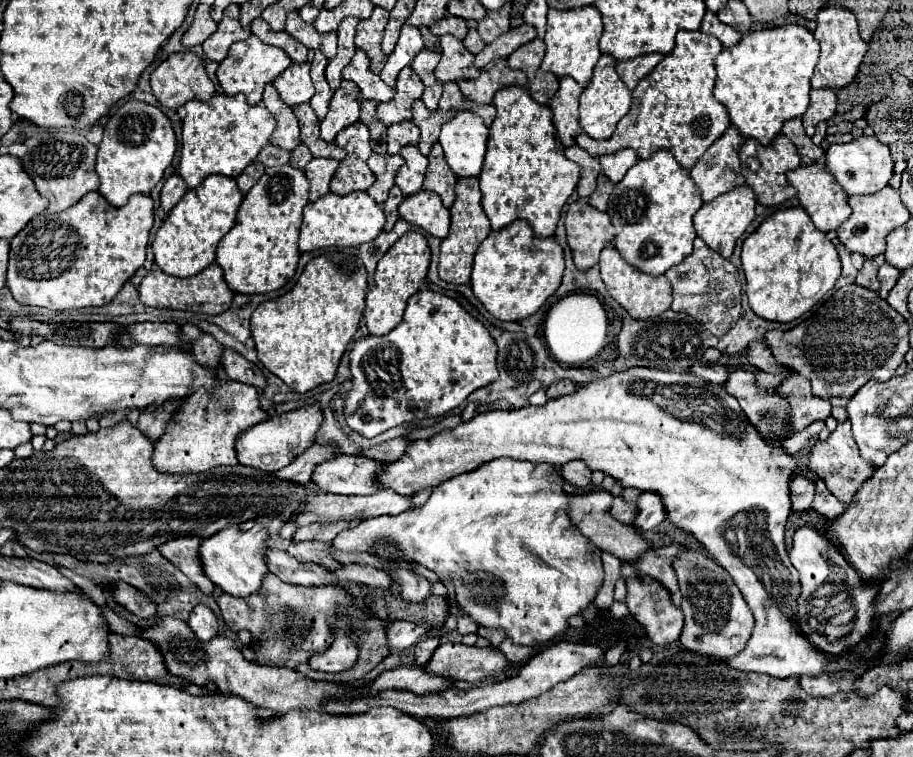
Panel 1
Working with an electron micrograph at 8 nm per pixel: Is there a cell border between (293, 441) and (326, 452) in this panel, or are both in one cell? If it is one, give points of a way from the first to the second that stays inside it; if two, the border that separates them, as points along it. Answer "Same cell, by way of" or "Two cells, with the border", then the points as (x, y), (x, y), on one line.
Two cells, with the border (272, 474), (291, 464), (295, 458), (298, 458), (314, 443)

